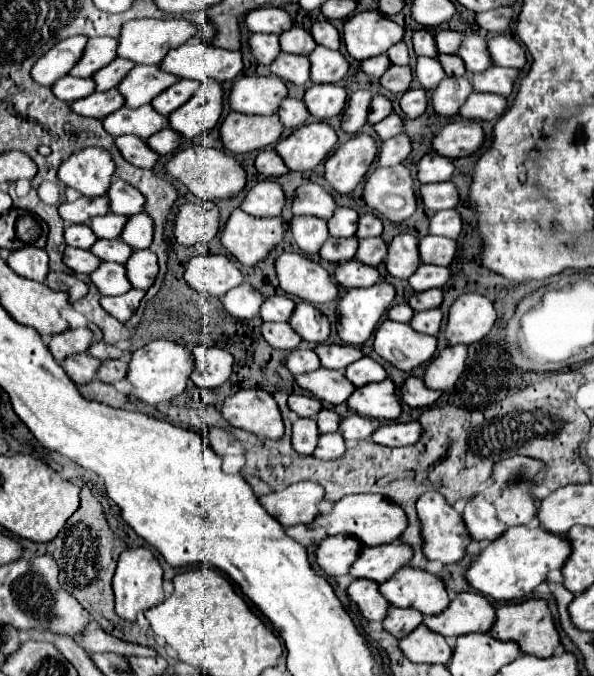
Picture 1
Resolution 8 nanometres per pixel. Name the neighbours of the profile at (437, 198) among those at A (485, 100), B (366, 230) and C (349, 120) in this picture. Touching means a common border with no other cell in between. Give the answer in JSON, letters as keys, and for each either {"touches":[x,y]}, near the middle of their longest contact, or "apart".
{"A":"apart","B":"apart","C":"apart"}

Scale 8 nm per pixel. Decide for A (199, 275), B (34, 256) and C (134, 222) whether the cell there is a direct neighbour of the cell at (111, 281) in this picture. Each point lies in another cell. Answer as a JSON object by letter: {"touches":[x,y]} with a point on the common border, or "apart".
{"A":"apart","B":"apart","C":"apart"}

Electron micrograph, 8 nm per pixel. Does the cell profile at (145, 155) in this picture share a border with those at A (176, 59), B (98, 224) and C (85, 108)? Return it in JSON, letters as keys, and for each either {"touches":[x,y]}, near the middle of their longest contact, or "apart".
{"A":"apart","B":"apart","C":"apart"}

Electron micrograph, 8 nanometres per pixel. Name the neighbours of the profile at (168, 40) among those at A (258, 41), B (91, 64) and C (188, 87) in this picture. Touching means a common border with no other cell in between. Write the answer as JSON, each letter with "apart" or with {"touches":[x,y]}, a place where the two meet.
{"A":"apart","B":{"touches":[116,47]},"C":"apart"}

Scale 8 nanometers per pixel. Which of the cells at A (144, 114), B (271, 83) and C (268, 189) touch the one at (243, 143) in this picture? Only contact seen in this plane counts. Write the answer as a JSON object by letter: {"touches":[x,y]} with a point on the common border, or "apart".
{"A":"apart","B":{"touches":[252,114]},"C":"apart"}

